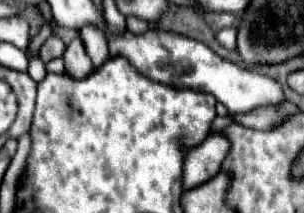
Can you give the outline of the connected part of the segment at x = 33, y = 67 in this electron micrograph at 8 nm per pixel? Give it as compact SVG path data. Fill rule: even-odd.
M35 55L35 57L31 57L29 59L29 75L39 83L43 77L45 77L45 73L47 73L47 69L45 69L45 63L43 63L43 59L39 57L39 55Z

